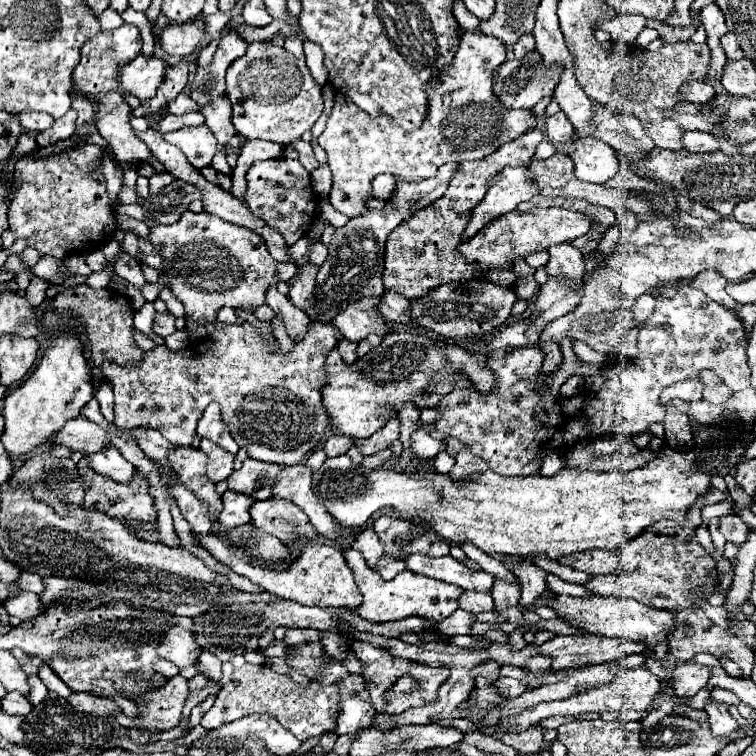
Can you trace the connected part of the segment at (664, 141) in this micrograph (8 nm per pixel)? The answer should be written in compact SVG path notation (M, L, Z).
M662 120L660 124L650 124L646 126L648 136L658 148L668 148L668 150L680 150L682 148L682 130L674 120Z

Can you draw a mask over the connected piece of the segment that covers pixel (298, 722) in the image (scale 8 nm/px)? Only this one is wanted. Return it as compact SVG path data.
M244 664L242 668L232 672L232 678L220 694L216 696L214 706L204 714L202 726L208 730L220 728L222 724L240 720L248 714L272 714L278 718L278 722L290 730L298 740L308 740L312 736L322 736L326 732L336 730L336 718L338 718L338 686L330 684L324 686L316 680L310 682L310 686L298 686L288 674L276 674L268 664L252 666Z

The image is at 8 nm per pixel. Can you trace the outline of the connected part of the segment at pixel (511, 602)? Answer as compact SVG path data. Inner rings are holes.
M496 578L492 598L494 598L496 608L502 608L502 606L504 606L504 608L508 608L508 606L518 606L520 588L518 588L518 584L506 584L504 580Z

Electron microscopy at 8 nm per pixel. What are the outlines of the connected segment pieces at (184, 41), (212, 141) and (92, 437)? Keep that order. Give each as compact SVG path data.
M194 20L186 24L168 24L160 34L154 34L154 40L172 56L190 56L202 48L208 34L202 20Z
M186 126L164 136L168 144L178 146L194 168L204 168L216 154L216 138L208 126Z
M78 416L74 420L68 420L62 430L54 432L46 444L50 446L58 444L74 452L90 454L90 452L102 450L108 444L108 438L106 438L106 432L98 424L94 424L92 420L84 416Z

